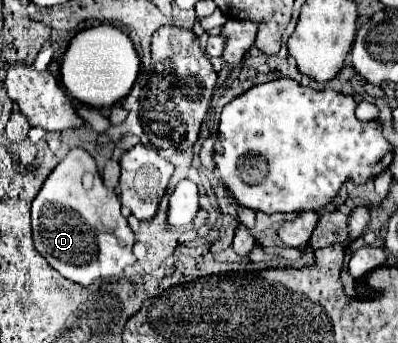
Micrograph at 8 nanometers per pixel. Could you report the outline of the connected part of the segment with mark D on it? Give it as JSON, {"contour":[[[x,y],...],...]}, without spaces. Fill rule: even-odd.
{"contour":[[[71,149],[51,171],[33,199],[31,223],[35,249],[73,283],[91,285],[97,279],[119,276],[135,263],[131,253],[135,235],[121,215],[119,197],[103,183],[95,159],[85,149]]]}

